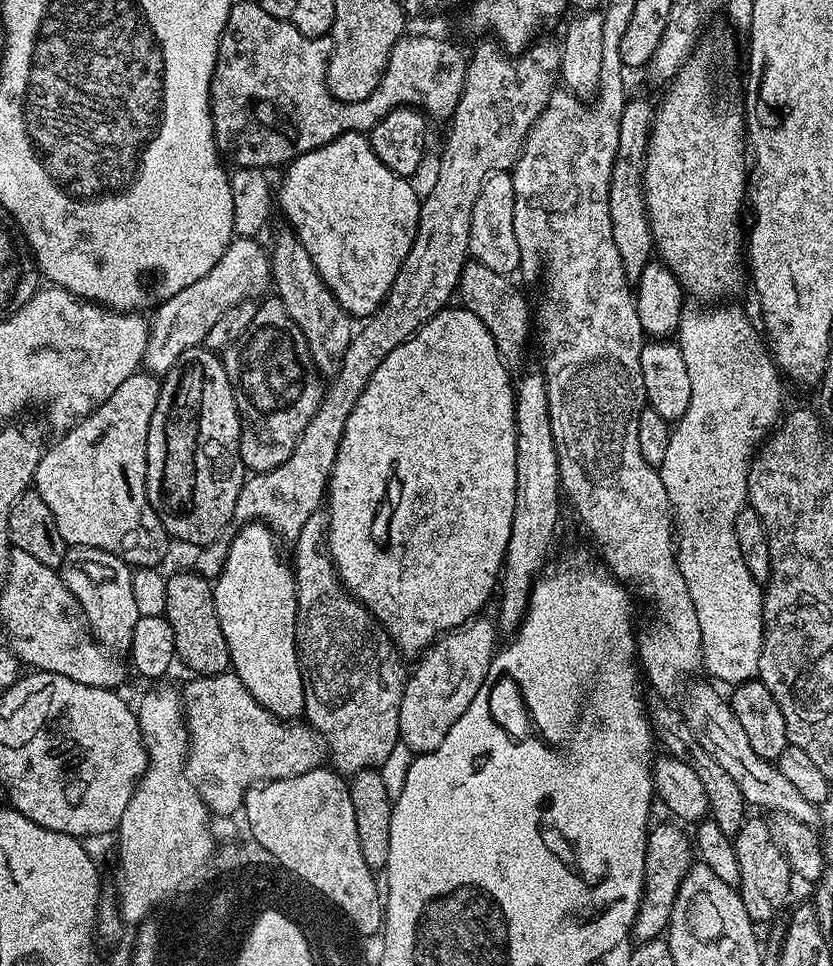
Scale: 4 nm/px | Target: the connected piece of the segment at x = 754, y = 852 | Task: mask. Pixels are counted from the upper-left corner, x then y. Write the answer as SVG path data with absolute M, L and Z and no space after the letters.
M747 817L733 837L733 844L739 870L737 892L746 906L746 912L750 914L752 923L763 926L785 904L790 892L790 882L794 880L794 873L772 833L771 825L766 820Z

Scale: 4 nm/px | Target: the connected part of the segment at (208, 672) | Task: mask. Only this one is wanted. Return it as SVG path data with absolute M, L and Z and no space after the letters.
M195 570L176 572L166 579L166 610L163 616L174 629L179 663L184 663L196 676L216 676L219 672L229 671L232 662L226 646L226 634L222 634L222 622L218 622L213 587L213 581Z

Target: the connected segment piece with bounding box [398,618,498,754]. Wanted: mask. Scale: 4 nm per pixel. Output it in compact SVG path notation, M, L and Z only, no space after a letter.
M473 618L452 632L445 632L439 640L424 649L416 669L411 669L404 682L402 706L398 714L400 738L413 754L432 752L442 746L442 738L450 734L450 726L466 714L474 694L488 676L492 657L498 651L498 628L491 619Z

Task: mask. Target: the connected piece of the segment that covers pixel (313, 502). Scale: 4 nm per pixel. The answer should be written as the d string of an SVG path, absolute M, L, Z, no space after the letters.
M499 43L480 44L473 50L468 60L468 73L462 90L462 98L454 110L450 121L452 129L444 140L444 149L440 152L440 165L436 168L436 181L432 189L420 202L420 217L418 230L414 238L414 246L410 246L410 254L402 262L398 270L398 278L390 286L386 298L379 308L353 331L350 346L346 346L346 358L342 358L342 366L336 376L331 377L332 384L323 389L320 405L316 408L314 418L306 426L302 438L298 438L298 446L294 446L294 454L269 472L252 474L245 479L242 490L238 494L238 502L234 502L233 521L243 526L253 522L264 524L272 529L281 541L294 542L302 526L309 521L309 517L322 508L328 491L328 481L332 474L332 467L338 454L338 446L342 442L342 434L346 430L346 418L350 410L362 398L362 390L366 390L366 382L370 382L370 374L378 366L382 366L382 358L394 350L394 346L402 346L417 330L430 318L434 318L449 307L448 300L457 295L460 286L460 275L464 265L470 259L468 243L470 242L470 218L474 214L474 202L478 202L478 194L482 190L482 182L486 182L489 172L511 170L520 157L522 146L526 142L528 132L534 122L546 110L552 93L558 88L558 73L560 71L560 50L555 43L533 43L522 52L509 54L500 47Z

